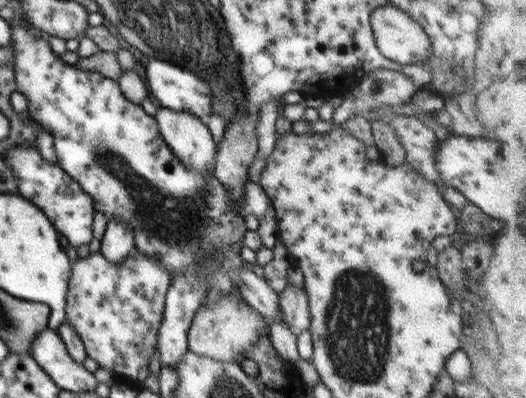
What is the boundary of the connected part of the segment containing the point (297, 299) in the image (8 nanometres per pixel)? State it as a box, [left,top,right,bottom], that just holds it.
[279,284,311,336]

